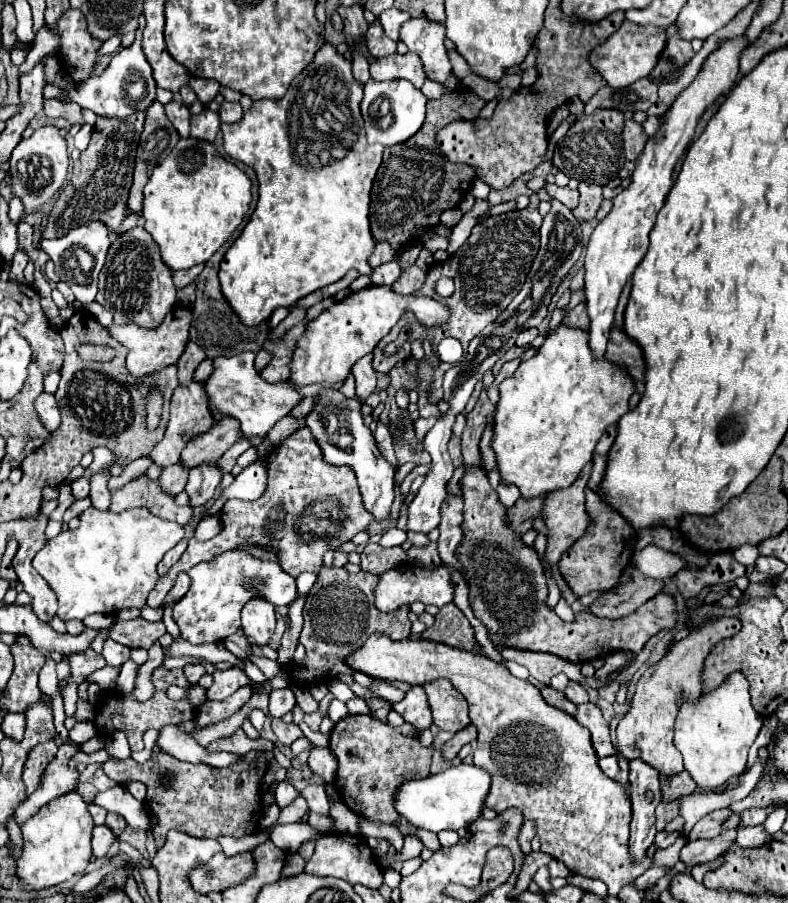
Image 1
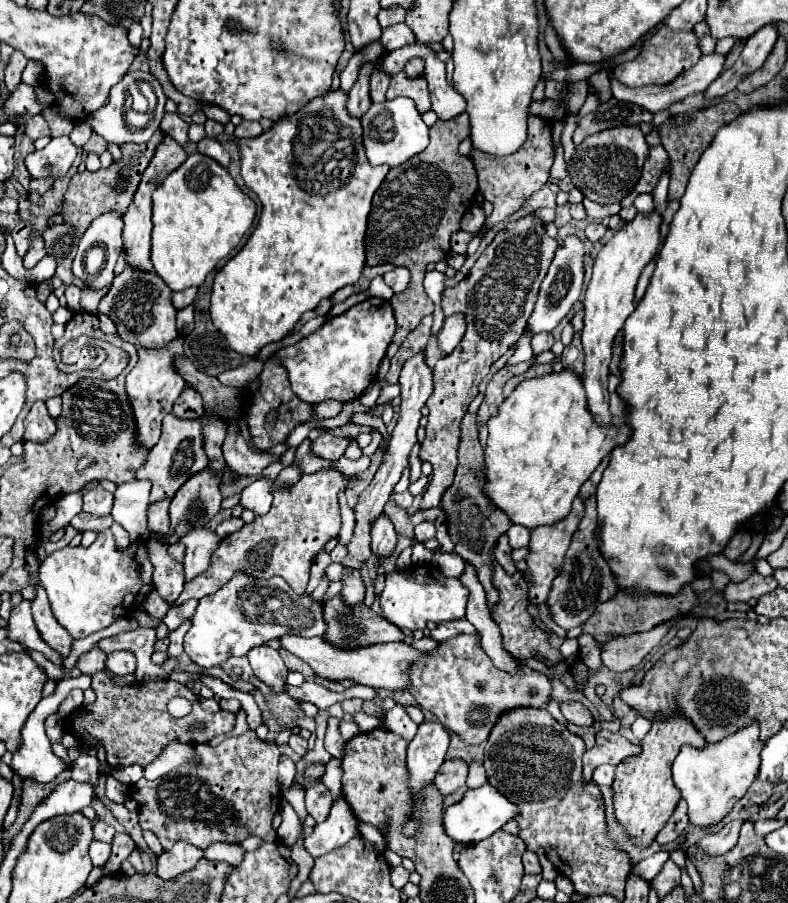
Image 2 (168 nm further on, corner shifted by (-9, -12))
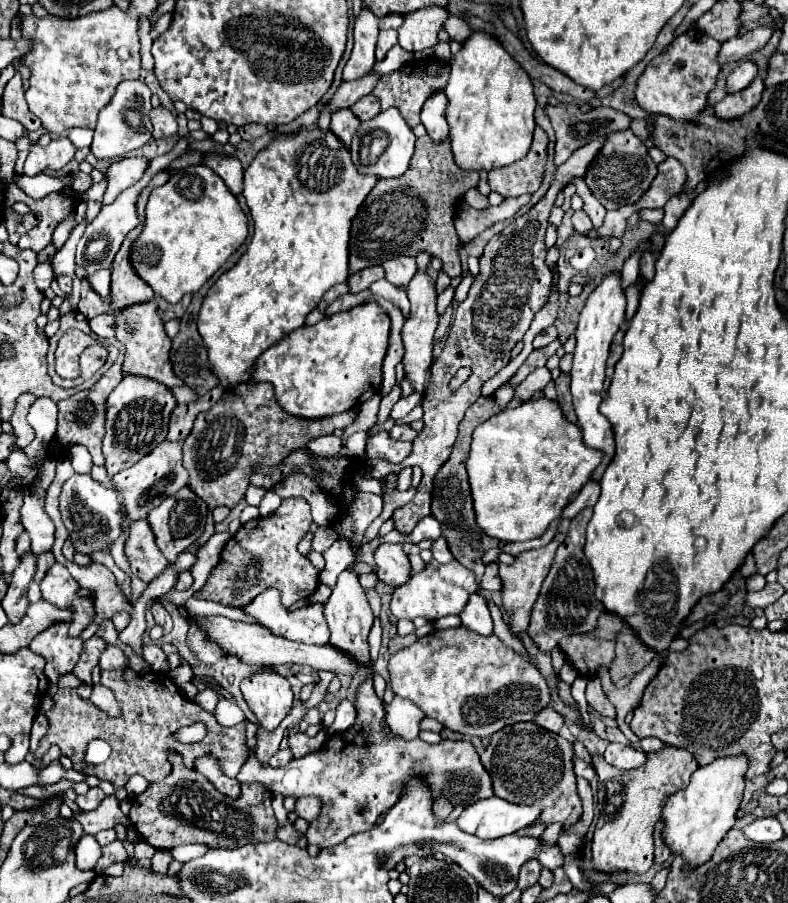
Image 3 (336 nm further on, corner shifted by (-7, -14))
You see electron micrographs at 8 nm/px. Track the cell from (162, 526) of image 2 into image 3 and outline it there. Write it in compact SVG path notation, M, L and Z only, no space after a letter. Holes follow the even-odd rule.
M138 520L130 524L130 534L124 544L124 554L130 562L130 570L142 582L154 580L168 564L162 552L156 548L154 534L146 520Z

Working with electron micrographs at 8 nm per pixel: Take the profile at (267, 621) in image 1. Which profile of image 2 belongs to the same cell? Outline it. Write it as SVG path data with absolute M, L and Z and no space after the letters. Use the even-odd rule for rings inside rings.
M260 644L248 652L248 660L250 660L250 666L254 668L254 674L262 682L272 686L276 692L284 690L288 670L286 670L278 650L274 650L266 644Z

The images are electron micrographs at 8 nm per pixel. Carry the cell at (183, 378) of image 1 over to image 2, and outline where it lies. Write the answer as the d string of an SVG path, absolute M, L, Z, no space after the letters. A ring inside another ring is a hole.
M186 386L180 394L180 398L174 402L174 414L180 418L202 418L204 416L204 404L200 394L192 390L192 386Z

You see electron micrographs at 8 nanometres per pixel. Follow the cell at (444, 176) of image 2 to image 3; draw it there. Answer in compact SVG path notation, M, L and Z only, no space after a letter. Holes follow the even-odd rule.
M428 136L418 138L410 170L394 180L378 180L354 216L350 230L350 274L400 254L416 256L420 250L426 250L442 260L444 274L450 278L460 276L460 240L454 230L454 214L466 190L476 188L476 184L478 172L462 172L454 164L450 140L434 144Z

